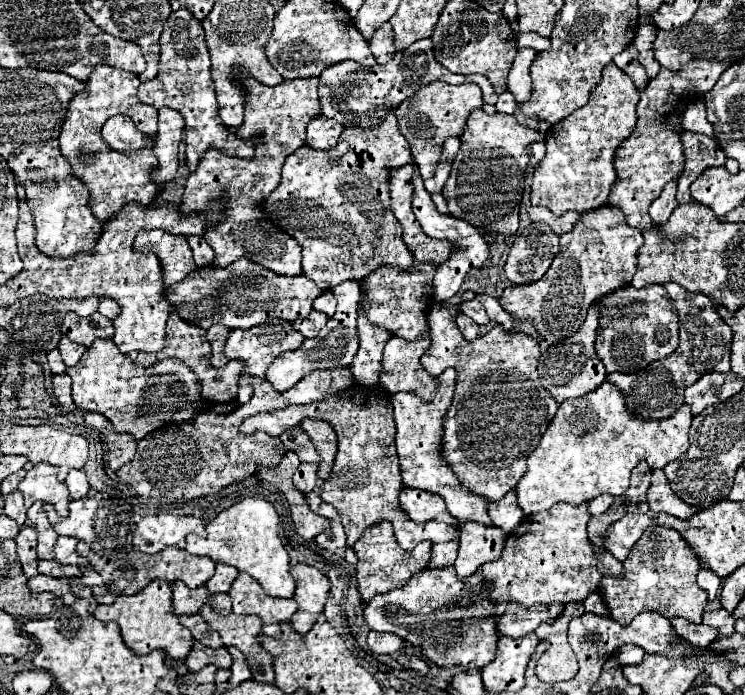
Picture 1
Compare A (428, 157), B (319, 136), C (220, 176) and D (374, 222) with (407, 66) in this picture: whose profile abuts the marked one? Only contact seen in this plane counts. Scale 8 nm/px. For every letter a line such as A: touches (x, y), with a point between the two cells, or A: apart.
A: touches (446, 83)
B: touches (333, 120)
C: touches (318, 95)
D: touches (371, 127)

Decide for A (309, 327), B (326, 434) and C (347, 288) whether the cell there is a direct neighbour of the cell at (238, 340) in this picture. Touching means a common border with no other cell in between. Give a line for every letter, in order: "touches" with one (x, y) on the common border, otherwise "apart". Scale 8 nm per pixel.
A: touches (297, 331)
B: apart
C: touches (281, 353)

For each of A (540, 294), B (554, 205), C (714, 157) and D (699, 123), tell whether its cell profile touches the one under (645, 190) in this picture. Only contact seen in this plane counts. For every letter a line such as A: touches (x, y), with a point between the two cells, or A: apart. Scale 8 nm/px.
A: touches (625, 218)
B: touches (619, 145)
C: touches (683, 155)
D: touches (684, 110)

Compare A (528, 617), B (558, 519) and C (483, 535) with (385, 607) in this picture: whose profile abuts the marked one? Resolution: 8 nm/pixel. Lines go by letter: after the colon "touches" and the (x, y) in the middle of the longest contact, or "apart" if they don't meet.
A: touches (497, 629)
B: touches (488, 588)
C: touches (464, 576)

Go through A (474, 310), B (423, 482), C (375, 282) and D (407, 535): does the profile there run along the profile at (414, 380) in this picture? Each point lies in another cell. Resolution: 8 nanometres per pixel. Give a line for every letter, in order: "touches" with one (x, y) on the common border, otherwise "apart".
A: apart
B: touches (418, 394)
C: touches (409, 339)
D: touches (385, 389)

